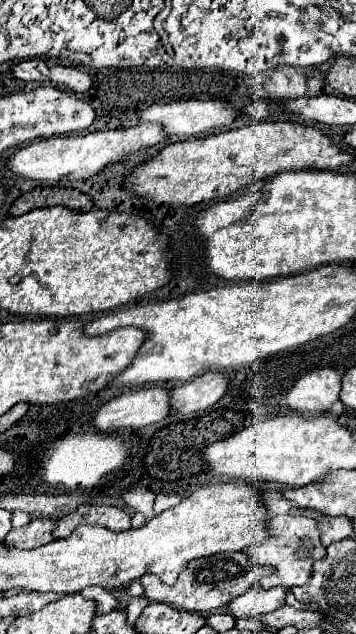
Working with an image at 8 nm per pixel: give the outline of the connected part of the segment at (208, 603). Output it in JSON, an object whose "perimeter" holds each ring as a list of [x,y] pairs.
{"perimeter":[[[233,551],[233,553],[219,553],[219,555],[207,555],[203,559],[193,559],[179,573],[179,577],[173,585],[165,585],[159,577],[155,577],[151,573],[141,575],[139,581],[145,589],[145,597],[151,601],[163,601],[167,605],[173,605],[173,607],[185,609],[185,611],[211,613],[211,609],[225,607],[227,603],[231,603],[231,599],[243,595],[243,591],[253,585],[253,579],[245,575],[249,569],[259,571],[259,575],[265,573],[263,567],[255,567],[253,563],[249,563],[247,555],[243,555],[241,551]]]}

